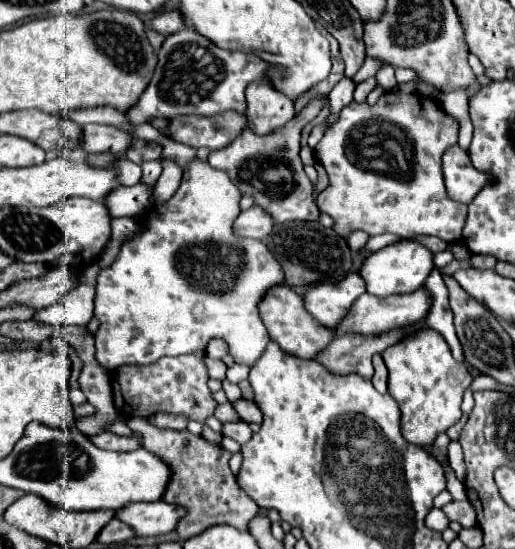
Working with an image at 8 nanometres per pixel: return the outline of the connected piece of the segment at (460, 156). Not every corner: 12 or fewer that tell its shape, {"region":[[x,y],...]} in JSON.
{"region":[[458,144],[444,152],[448,196],[470,204],[490,176]]}

